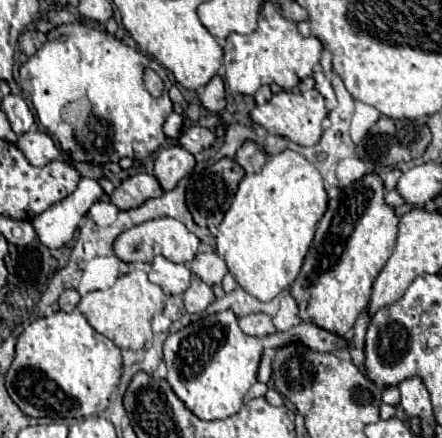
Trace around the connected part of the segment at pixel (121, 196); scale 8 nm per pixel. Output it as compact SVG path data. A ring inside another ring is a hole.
M138 173L138 175L132 175L126 181L122 181L122 185L110 195L110 201L120 211L128 211L128 209L140 207L148 199L162 197L162 195L164 195L164 189L160 187L156 177L152 177L148 173Z

